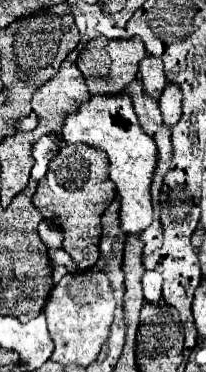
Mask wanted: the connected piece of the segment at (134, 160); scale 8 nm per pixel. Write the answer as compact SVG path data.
M128 94L118 96L92 96L80 106L78 114L68 116L64 124L64 140L70 144L88 144L104 150L110 160L110 180L116 184L120 196L120 226L126 236L138 236L152 222L150 180L156 166L156 144L138 126Z

